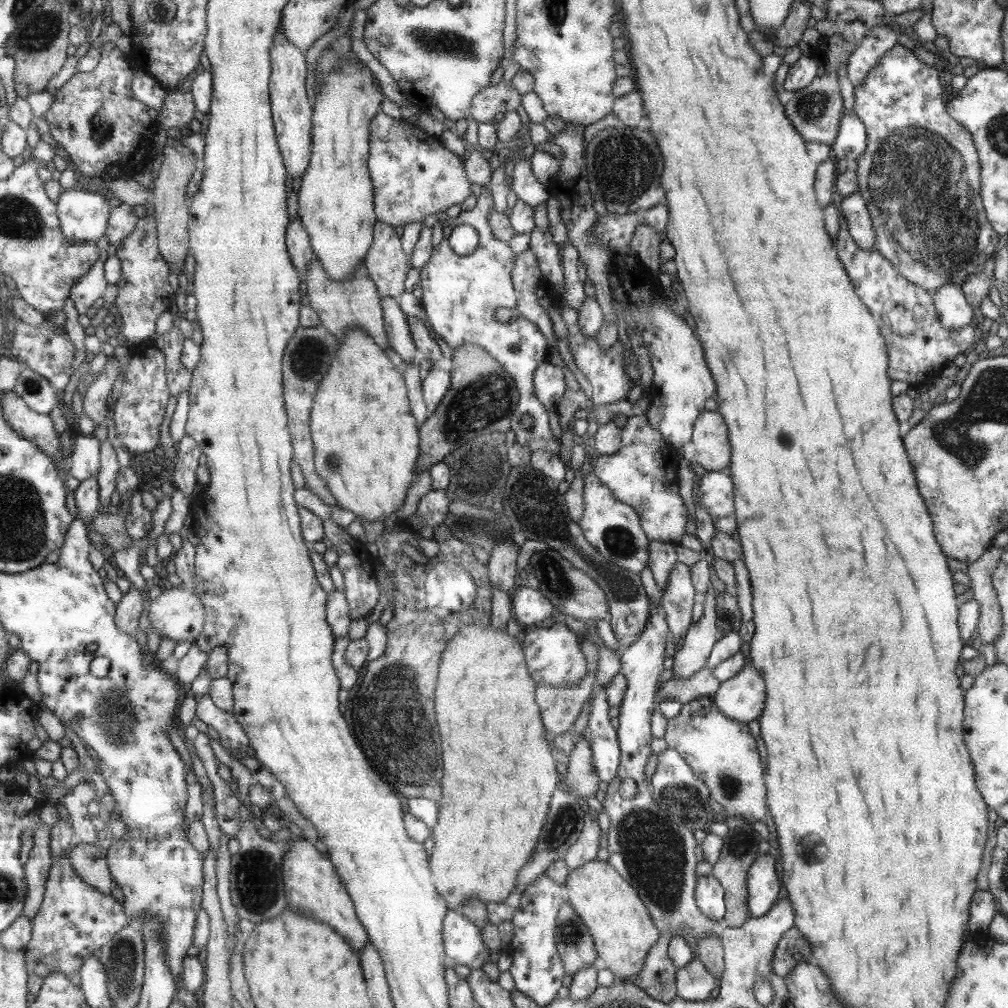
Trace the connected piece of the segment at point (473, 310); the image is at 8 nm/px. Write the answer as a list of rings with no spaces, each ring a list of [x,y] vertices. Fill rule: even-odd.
[[[482,189],[480,196],[477,198],[477,205],[471,211],[461,211],[457,216],[449,220],[443,226],[444,238],[438,246],[434,247],[434,251],[430,261],[420,271],[420,282],[424,297],[421,304],[426,312],[426,317],[432,325],[434,334],[439,335],[453,349],[460,348],[460,345],[474,343],[483,346],[484,349],[500,362],[501,366],[512,376],[516,387],[519,389],[519,404],[516,407],[514,419],[511,421],[511,430],[515,432],[516,442],[521,445],[528,445],[530,452],[538,449],[546,449],[550,453],[562,456],[567,459],[564,453],[564,447],[560,439],[556,438],[554,431],[549,423],[549,412],[535,390],[535,373],[536,370],[544,362],[546,354],[548,354],[548,343],[546,337],[540,332],[538,326],[534,322],[526,318],[512,318],[505,323],[499,322],[495,318],[498,308],[517,308],[518,300],[514,291],[512,281],[512,270],[517,260],[516,254],[512,252],[508,243],[500,240],[491,230],[491,214],[495,212],[494,201],[492,200],[492,191],[490,189]],[[469,224],[474,227],[479,235],[479,244],[476,251],[471,256],[459,256],[450,248],[448,238],[458,225]],[[522,416],[532,416],[532,430],[522,430],[522,426],[518,424]]]

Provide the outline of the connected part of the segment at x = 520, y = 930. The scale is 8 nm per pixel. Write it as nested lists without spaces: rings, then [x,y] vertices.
[[[540,874],[530,886],[524,888],[520,904],[511,918],[514,937],[506,951],[512,956],[510,974],[515,982],[515,990],[524,994],[530,1001],[541,1007],[548,1006],[557,999],[564,978],[564,963],[556,946],[556,919],[564,899],[562,884],[558,884],[546,874]]]

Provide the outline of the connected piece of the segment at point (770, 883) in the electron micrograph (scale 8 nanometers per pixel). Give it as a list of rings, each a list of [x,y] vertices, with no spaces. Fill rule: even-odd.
[[[760,854],[758,861],[751,866],[747,874],[747,905],[754,918],[763,917],[771,912],[780,894],[780,878],[776,870],[776,858],[770,854]]]

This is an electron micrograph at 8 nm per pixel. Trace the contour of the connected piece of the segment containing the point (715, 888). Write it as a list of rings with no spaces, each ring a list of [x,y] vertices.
[[[712,873],[699,877],[695,898],[698,900],[700,910],[708,918],[716,922],[723,921],[726,914],[725,890]]]

